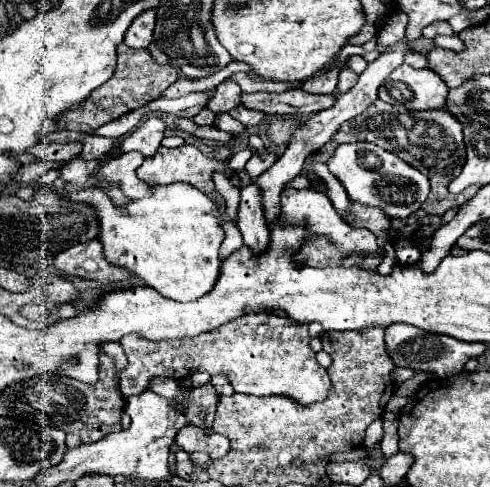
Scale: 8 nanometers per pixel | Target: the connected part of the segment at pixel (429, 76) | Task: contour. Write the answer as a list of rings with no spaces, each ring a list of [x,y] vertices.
[[[401,65],[379,87],[379,99],[409,111],[423,111],[445,107],[447,91],[447,85],[435,71]]]

